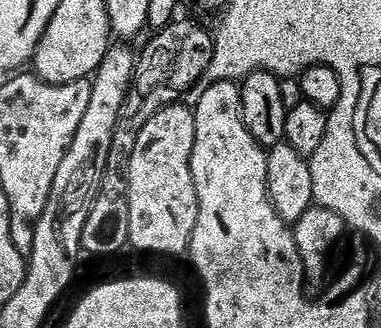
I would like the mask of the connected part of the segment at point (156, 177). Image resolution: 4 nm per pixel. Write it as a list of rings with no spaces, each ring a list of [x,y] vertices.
[[[174,104],[165,106],[161,111],[155,113],[151,120],[144,125],[139,133],[139,140],[136,141],[135,152],[132,153],[129,170],[129,241],[128,245],[137,250],[150,250],[153,254],[182,254],[184,255],[189,248],[189,241],[193,238],[195,224],[197,223],[197,193],[195,192],[195,180],[191,176],[191,156],[195,148],[195,116],[193,110],[184,104]]]

